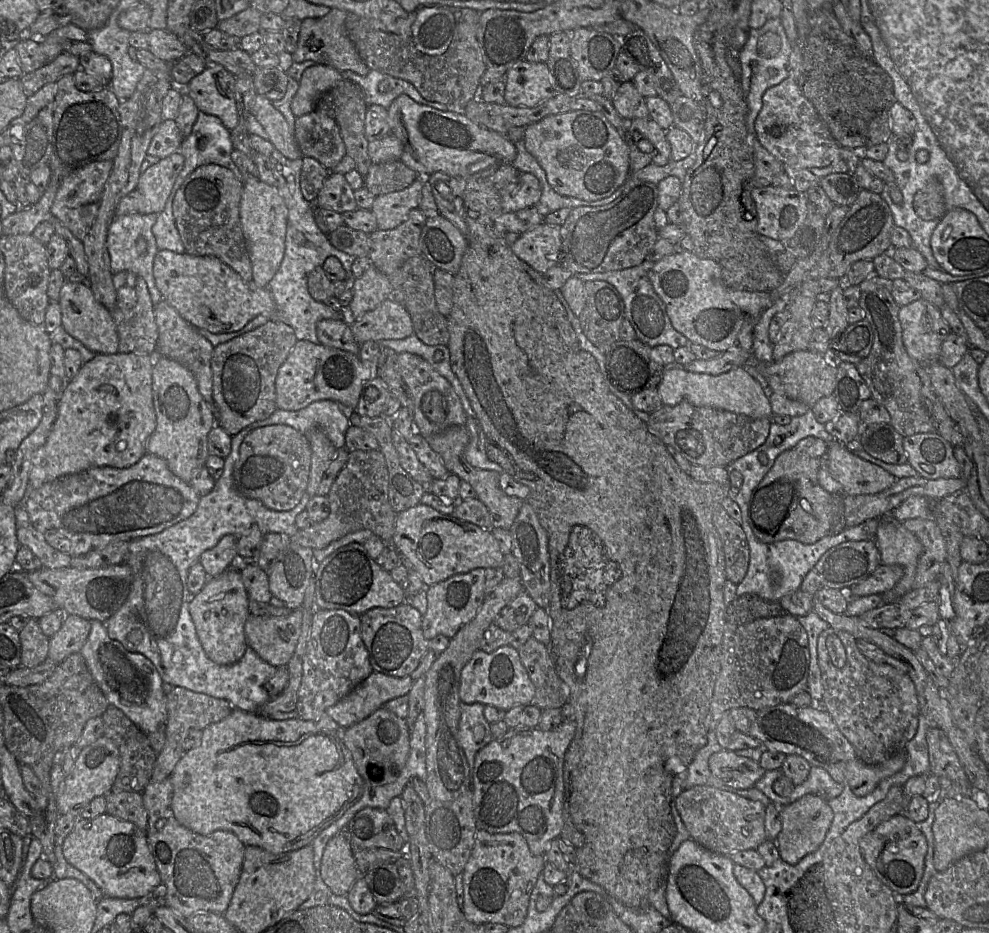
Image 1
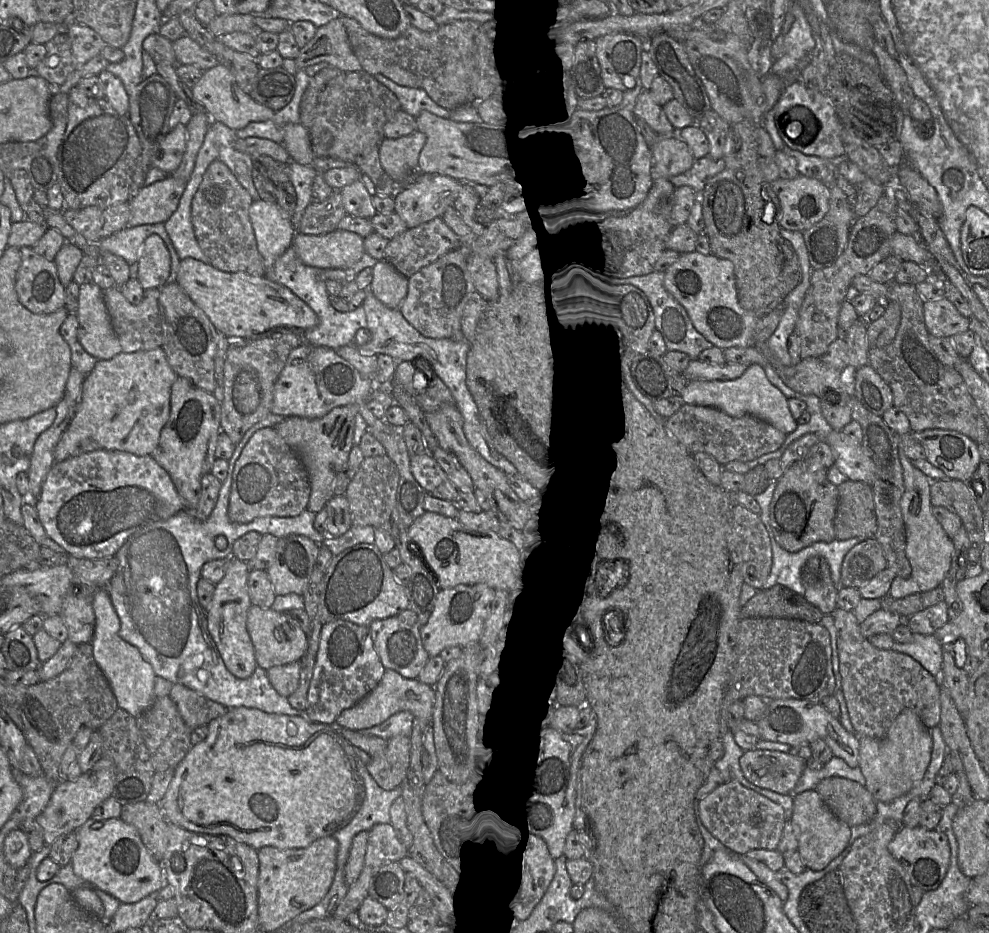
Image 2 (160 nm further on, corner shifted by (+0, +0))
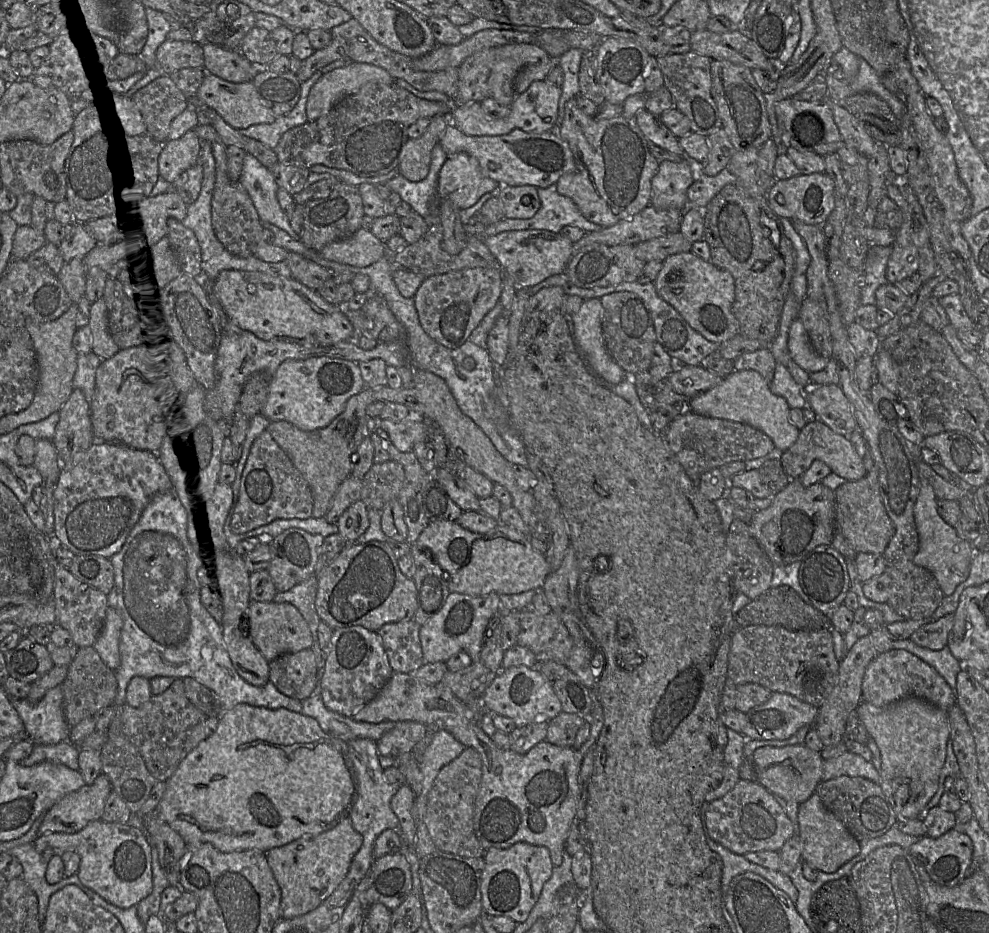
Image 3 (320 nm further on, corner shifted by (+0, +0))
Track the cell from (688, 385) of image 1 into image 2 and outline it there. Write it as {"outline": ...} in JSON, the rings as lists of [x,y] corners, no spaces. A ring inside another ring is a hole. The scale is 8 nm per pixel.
{"outline":[[[758,364],[750,365],[739,378],[734,380],[688,381],[680,398],[684,404],[716,408],[730,417],[756,417],[771,424],[785,435],[794,432],[798,427],[789,411],[788,399],[770,384],[764,368]]]}

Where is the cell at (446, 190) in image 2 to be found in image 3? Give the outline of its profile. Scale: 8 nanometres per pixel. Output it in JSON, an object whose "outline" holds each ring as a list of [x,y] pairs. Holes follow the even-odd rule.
{"outline":[[[467,154],[450,155],[439,171],[439,202],[449,201],[458,210],[473,206],[486,193],[497,192],[499,183],[482,173],[478,160]]]}

